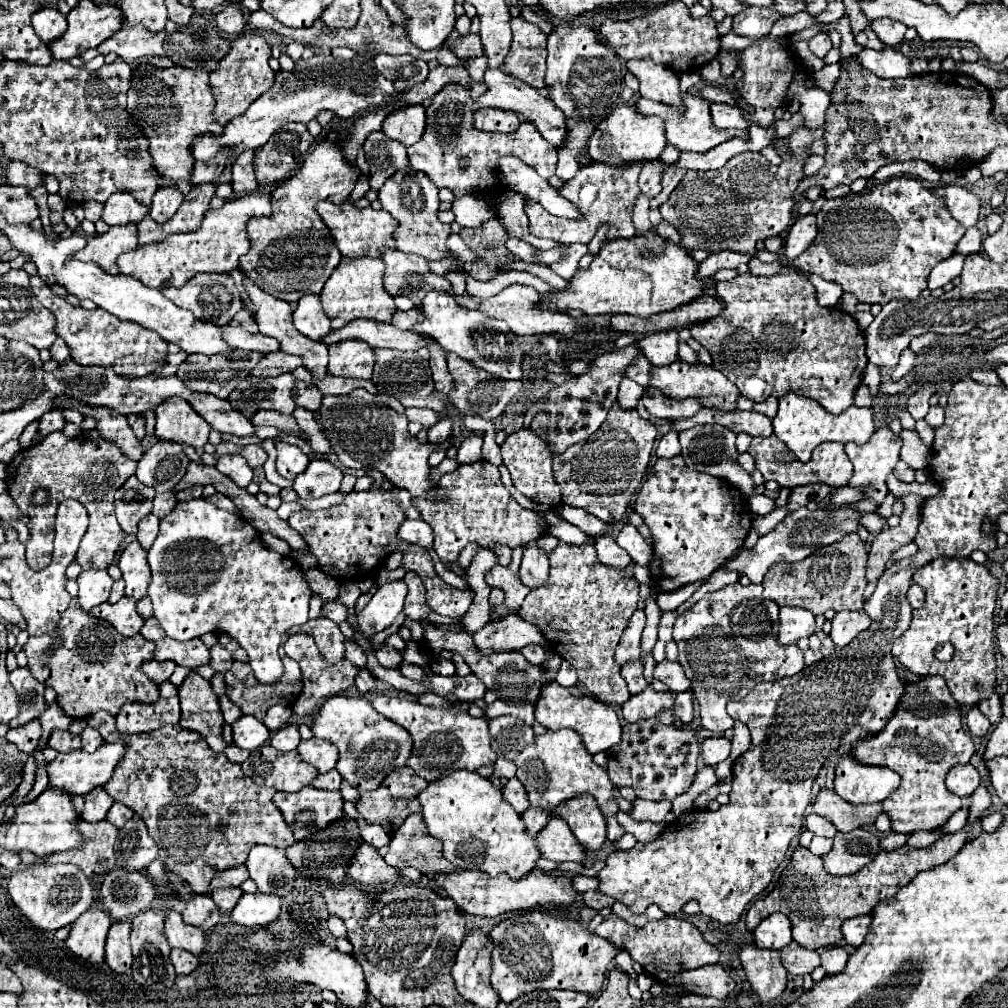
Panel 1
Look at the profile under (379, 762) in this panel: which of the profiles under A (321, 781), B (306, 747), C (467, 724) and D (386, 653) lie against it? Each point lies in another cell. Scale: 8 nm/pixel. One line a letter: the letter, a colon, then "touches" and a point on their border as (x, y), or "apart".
A: touches (339, 773)
B: touches (331, 744)
C: touches (398, 725)
D: apart

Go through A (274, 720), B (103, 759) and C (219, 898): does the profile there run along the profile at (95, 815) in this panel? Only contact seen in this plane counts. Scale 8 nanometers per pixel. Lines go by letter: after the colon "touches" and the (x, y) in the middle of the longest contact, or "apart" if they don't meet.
A: apart
B: touches (94, 788)
C: apart

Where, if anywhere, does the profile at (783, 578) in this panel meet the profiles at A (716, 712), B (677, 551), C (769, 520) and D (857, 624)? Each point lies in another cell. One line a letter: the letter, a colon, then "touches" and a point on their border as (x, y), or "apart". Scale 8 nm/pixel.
A: touches (768, 598)
B: apart
C: apart
D: touches (849, 610)

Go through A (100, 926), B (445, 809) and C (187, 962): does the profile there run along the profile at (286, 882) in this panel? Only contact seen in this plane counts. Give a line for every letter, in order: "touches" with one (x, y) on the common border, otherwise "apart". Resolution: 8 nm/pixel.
A: apart
B: apart
C: apart

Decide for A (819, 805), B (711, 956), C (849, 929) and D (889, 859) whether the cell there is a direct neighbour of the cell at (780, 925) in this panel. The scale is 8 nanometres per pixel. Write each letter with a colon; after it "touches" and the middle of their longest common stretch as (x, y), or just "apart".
A: apart
B: apart
C: apart
D: touches (784, 915)

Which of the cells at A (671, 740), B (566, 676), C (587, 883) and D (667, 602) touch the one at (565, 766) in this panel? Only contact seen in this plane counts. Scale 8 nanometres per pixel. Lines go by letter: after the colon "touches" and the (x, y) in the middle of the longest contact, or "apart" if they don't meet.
A: touches (610, 778)
B: apart
C: apart
D: apart

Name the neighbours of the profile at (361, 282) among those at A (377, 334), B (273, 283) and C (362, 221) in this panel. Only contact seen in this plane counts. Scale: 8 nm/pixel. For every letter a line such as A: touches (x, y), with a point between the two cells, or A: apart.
A: touches (361, 317)
B: touches (329, 275)
C: touches (362, 255)

